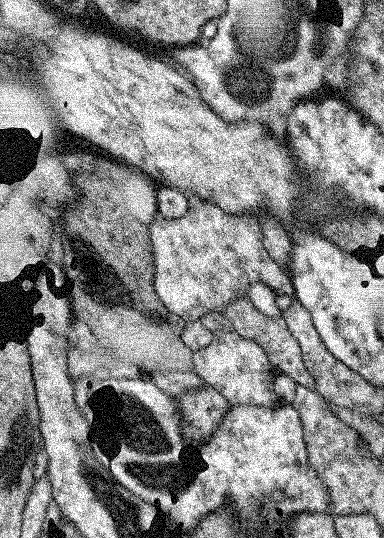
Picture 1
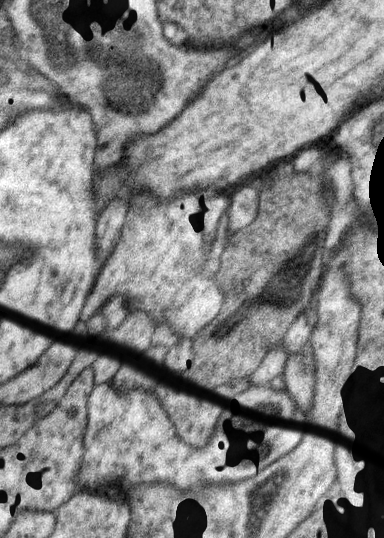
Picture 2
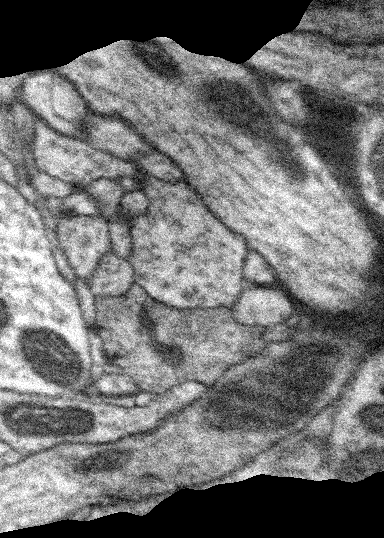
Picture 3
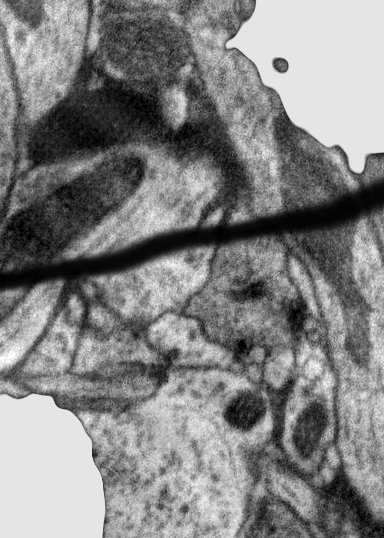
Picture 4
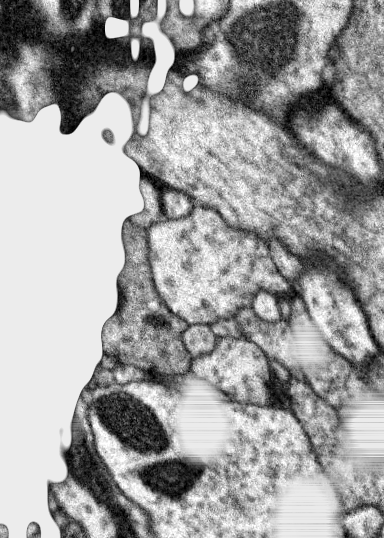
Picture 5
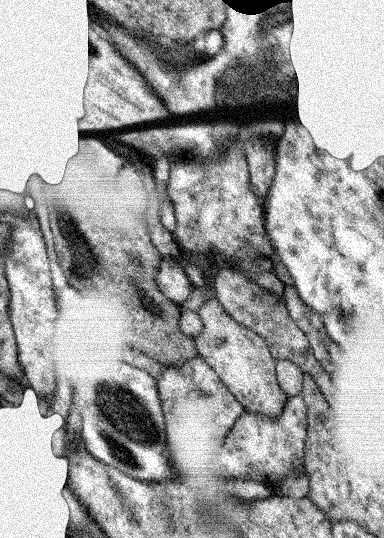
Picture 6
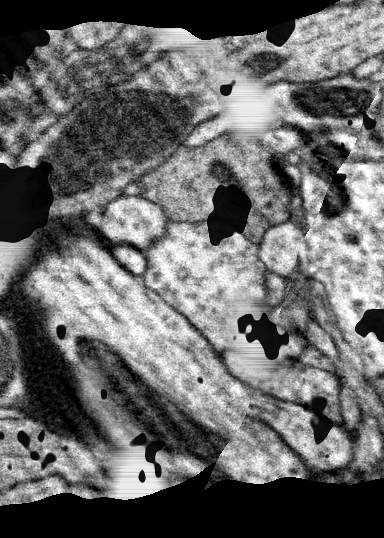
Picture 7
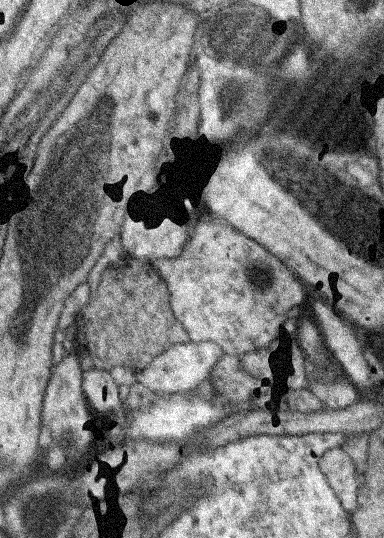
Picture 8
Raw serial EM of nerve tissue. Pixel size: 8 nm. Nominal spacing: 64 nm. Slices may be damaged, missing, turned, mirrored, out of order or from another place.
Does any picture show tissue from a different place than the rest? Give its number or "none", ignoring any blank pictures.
none

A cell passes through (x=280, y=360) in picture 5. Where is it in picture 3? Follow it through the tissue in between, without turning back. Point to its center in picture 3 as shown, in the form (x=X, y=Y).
(x=106, y=193)

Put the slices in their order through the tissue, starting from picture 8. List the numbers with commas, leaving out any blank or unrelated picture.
8, 4, 7, 3, 5, 1, 2, 6

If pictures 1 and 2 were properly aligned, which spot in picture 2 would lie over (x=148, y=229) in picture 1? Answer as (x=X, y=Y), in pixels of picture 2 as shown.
(x=230, y=239)

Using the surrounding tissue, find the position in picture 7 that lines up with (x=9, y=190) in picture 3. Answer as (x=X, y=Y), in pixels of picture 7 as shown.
(x=368, y=359)

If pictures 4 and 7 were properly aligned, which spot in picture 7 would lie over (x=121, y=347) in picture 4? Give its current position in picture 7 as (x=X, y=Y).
(x=293, y=325)

